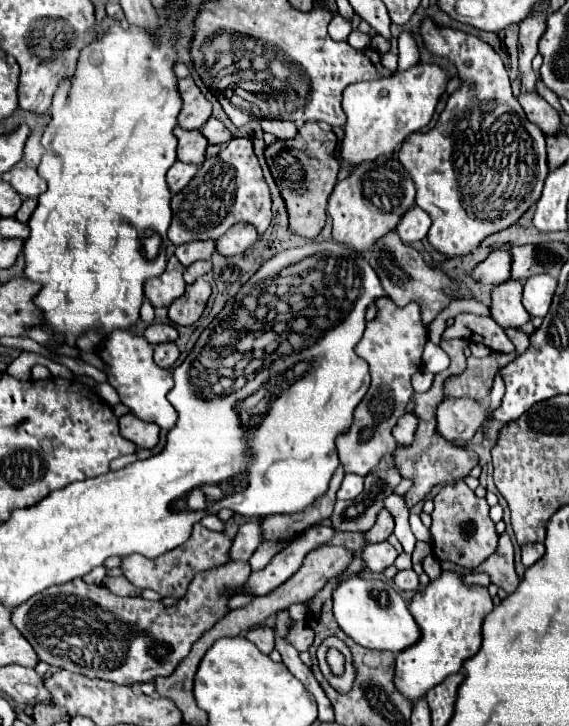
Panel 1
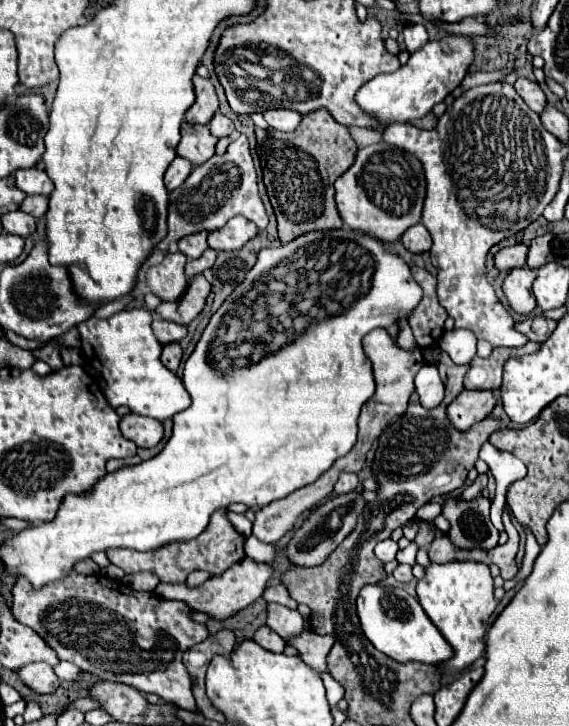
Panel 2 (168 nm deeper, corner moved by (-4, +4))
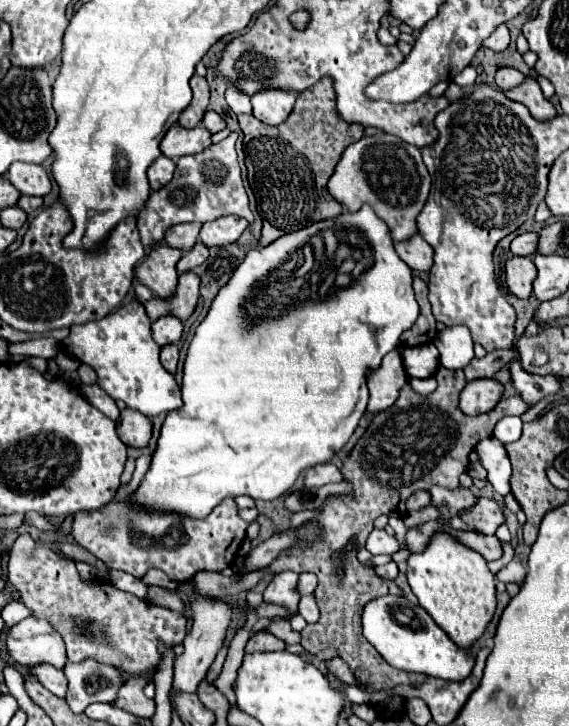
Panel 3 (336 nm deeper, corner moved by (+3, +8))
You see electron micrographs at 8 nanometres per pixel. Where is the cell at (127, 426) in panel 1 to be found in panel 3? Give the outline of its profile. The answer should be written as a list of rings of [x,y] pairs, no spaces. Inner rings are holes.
[[[124,409],[116,423],[118,437],[128,447],[146,447],[152,435],[152,421],[134,409]]]

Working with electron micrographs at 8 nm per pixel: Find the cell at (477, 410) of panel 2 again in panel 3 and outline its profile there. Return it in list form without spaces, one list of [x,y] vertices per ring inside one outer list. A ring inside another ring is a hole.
[[[476,379],[466,383],[464,391],[460,393],[460,411],[464,415],[480,415],[490,411],[502,395],[502,385],[496,379]]]

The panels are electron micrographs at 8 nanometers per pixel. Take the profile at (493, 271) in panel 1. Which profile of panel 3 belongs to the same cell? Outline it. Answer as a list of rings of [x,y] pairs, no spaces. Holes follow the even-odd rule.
[[[538,233],[518,235],[518,237],[510,243],[510,255],[528,257],[528,255],[536,253],[536,243],[538,243]]]

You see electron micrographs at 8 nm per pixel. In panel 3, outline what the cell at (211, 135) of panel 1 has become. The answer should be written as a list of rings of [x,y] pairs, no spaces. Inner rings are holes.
[[[208,111],[202,119],[202,125],[210,131],[210,133],[216,133],[216,131],[222,131],[226,127],[226,121],[216,113],[216,111]]]

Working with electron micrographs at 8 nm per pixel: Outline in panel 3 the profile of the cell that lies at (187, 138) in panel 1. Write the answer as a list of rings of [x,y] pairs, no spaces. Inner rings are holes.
[[[176,123],[164,135],[164,139],[160,143],[160,151],[162,151],[162,155],[176,161],[184,155],[196,155],[196,153],[204,151],[208,145],[210,145],[210,131],[206,127],[198,125],[194,129],[184,129]]]

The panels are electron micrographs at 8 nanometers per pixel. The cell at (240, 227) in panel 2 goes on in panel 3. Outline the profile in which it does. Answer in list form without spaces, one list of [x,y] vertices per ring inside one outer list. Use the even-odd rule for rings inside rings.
[[[226,215],[224,219],[204,223],[202,229],[200,229],[200,239],[208,247],[212,247],[212,245],[224,247],[224,245],[234,243],[244,233],[246,227],[248,227],[246,219],[240,219],[236,215],[230,215],[230,217]]]

